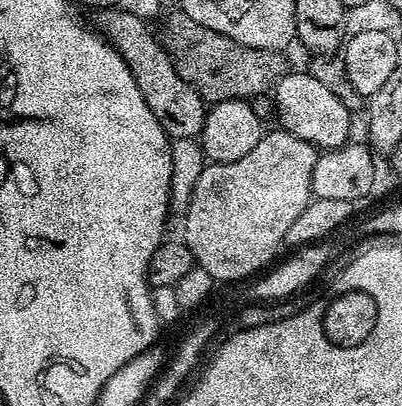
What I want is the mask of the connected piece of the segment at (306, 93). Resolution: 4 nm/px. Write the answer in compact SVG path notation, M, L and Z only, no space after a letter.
M308 70L302 72L287 71L277 85L278 92L278 120L281 131L296 134L296 138L304 138L308 143L314 145L319 150L329 150L331 148L340 148L343 144L351 139L350 136L350 116L351 109L344 106L344 102L340 102L340 98L336 98L336 94L332 94L332 90L328 90L328 86L324 86L324 82L320 82Z

